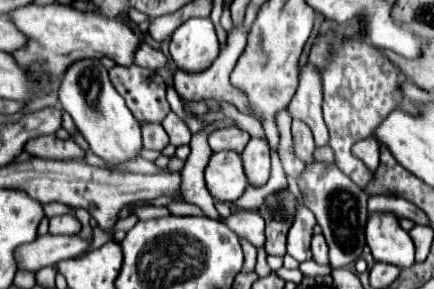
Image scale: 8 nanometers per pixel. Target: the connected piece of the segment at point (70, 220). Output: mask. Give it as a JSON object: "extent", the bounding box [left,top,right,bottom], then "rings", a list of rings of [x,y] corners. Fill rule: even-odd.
{"extent":[50,216,82,232],"rings":[[[56,216],[50,218],[50,232],[80,232],[82,224],[76,216]]]}

